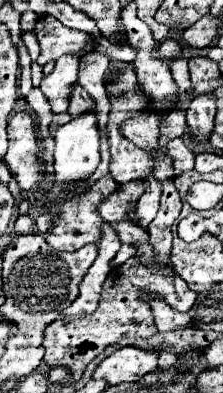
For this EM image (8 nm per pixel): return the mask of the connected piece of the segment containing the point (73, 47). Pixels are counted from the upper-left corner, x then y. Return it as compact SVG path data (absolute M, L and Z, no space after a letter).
M41 17L35 25L35 35L41 45L41 55L37 63L43 67L49 61L57 61L61 55L77 55L87 43L87 33L63 27L53 17Z

